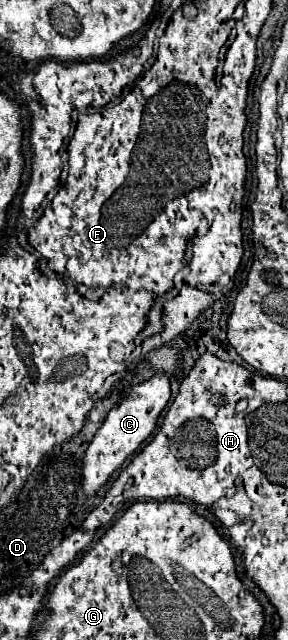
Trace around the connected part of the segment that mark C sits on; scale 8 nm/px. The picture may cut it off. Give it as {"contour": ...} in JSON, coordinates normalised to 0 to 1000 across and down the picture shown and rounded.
{"contour":[[[545,583],[517,595],[462,605],[427,620],[427,627],[378,642],[378,648],[365,652],[358,664],[330,677],[330,683],[288,714],[281,742],[288,742],[288,770],[302,777],[330,777],[337,767],[378,752],[378,745],[441,720],[441,714],[455,714],[469,708],[469,702],[524,680],[587,620],[594,620],[587,589],[573,583]]]}

